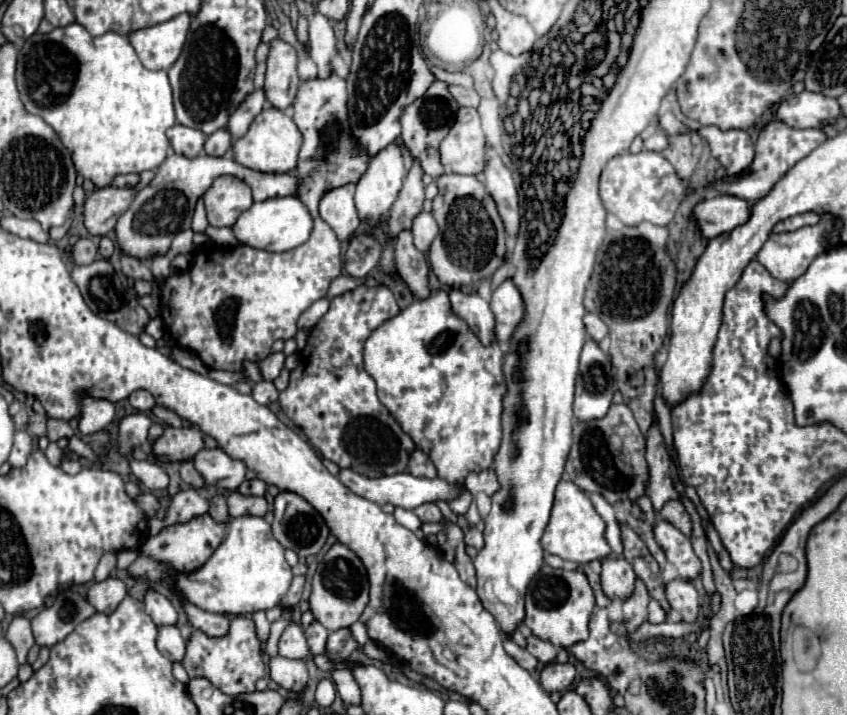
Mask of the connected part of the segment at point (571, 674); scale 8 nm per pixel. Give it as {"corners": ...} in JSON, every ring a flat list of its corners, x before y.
{"corners":[[547,664,541,672,541,684,547,692,565,692,575,678,575,666,573,664]]}

